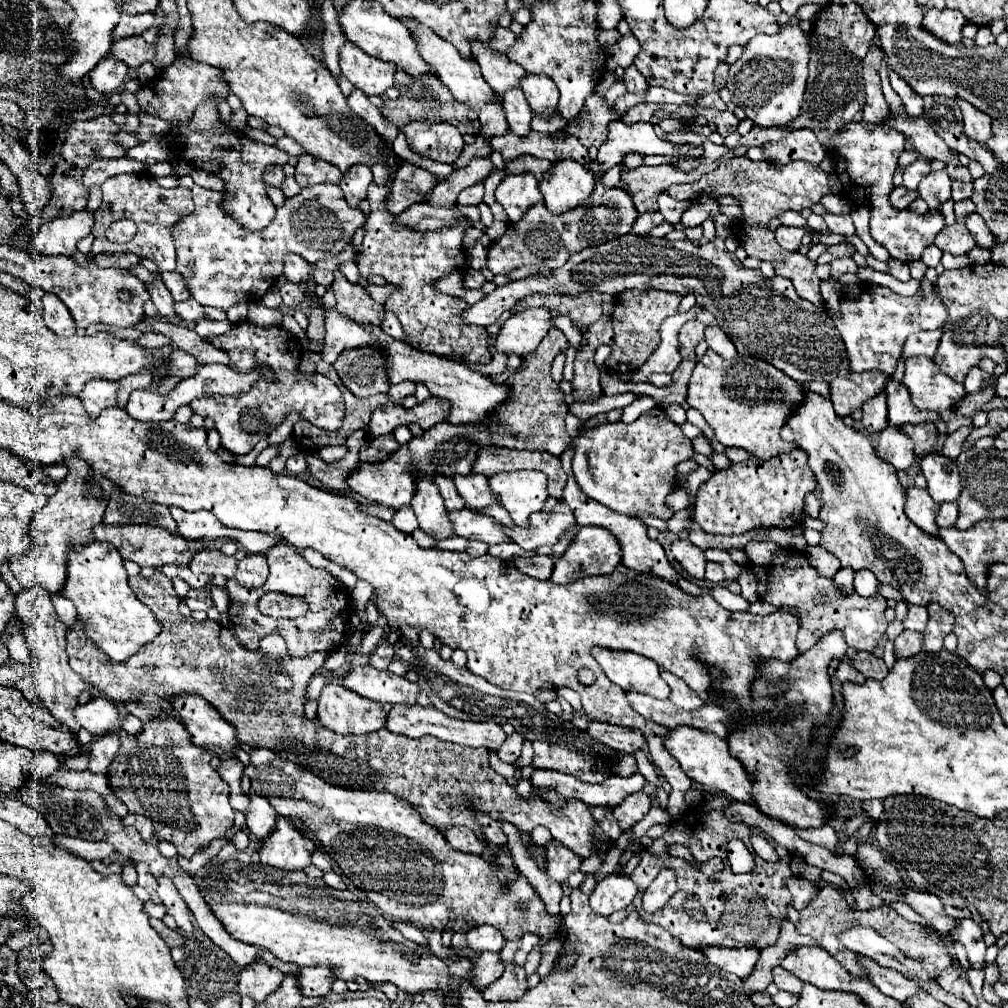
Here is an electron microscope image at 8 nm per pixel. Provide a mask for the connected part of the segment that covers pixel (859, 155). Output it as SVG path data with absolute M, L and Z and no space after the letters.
M849 124L831 144L835 156L835 172L851 200L857 199L858 205L871 210L871 236L887 248L891 258L901 262L921 260L923 250L933 242L935 234L943 230L945 220L937 210L929 210L925 216L915 212L897 210L889 206L889 196L894 190L893 177L898 167L899 156L905 146L905 136L891 126L875 124Z

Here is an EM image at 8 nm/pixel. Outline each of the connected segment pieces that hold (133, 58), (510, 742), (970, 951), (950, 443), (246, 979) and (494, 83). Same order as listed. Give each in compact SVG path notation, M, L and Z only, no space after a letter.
M133 36L133 38L123 38L123 40L113 42L111 54L115 58L123 60L129 68L135 68L143 62L153 60L155 48L153 48L153 44L147 44L141 36Z
M521 734L509 736L509 738L503 742L503 746L497 750L499 758L501 758L503 762L507 762L507 764L515 764L517 758L519 758L519 754L521 754L521 744L523 744L523 736L521 736Z
M955 920L955 928L947 932L947 940L953 944L961 944L969 956L969 964L973 968L983 968L985 966L985 942L983 942L983 932L981 928L971 920Z
M959 428L957 432L949 434L947 440L945 440L945 444L943 444L941 454L947 456L947 458L951 458L951 460L955 460L955 458L961 454L963 442L965 442L965 438L969 436L969 432L971 432L971 428Z
M257 960L253 966L241 968L239 992L243 996L253 998L259 1004L271 992L275 992L281 982L283 982L283 972L279 972L277 968L265 964L263 960Z
M475 42L471 46L471 50L473 50L473 58L481 66L483 78L499 96L503 96L507 90L519 86L521 80L527 76L527 72L519 64L507 60L505 54L497 52L481 42Z

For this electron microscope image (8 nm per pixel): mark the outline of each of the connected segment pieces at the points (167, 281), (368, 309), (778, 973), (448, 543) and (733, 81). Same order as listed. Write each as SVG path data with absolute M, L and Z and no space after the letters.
M163 272L163 274L161 274L161 280L163 280L163 284L169 288L169 292L173 294L173 298L175 298L177 302L191 298L189 288L187 288L187 282L183 280L183 276L179 276L179 272Z
M335 270L335 280L331 284L335 298L337 298L337 312L342 315L349 316L355 322L367 322L371 326L381 326L383 320L383 306L379 302L375 302L369 292L359 286L359 284L351 284L339 270Z
M775 968L773 970L773 982L781 988L781 990L787 990L787 992L793 992L793 994L799 994L801 992L801 982L795 980L795 976L791 976L791 972L787 972L785 968Z
M451 538L451 540L445 540L443 544L439 542L439 548L443 548L443 550L467 550L467 546L469 546L469 540L465 540L465 538Z
M793 16L777 36L755 36L745 46L743 56L731 64L727 78L731 102L743 108L747 118L757 126L787 126L799 114L809 62L809 46L805 34L799 28L799 22L801 20Z

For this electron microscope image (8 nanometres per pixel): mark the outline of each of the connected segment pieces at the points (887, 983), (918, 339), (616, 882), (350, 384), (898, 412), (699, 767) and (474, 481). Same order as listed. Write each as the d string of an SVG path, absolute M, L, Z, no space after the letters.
M861 958L861 964L869 976L869 980L885 994L891 996L899 1002L907 1002L907 998L911 998L915 992L921 992L919 984L915 984L915 980L907 980L901 972L883 968L879 964L875 964L869 958Z
M941 328L937 330L927 330L927 332L915 332L907 338L903 346L903 356L927 356L933 358L937 346L939 346L939 336L943 334Z
M609 876L601 882L597 882L589 902L595 914L609 916L615 910L625 910L637 894L637 886L623 876Z
M347 348L339 354L335 370L341 382L357 396L369 398L387 392L387 360L379 348Z
M895 378L887 380L885 386L887 406L889 406L889 424L903 426L903 424L919 424L919 422L939 422L941 416L931 410L919 410L911 404L911 394L907 386Z
M677 726L669 732L665 746L679 760L681 768L691 780L709 790L723 792L737 802L751 802L751 774L747 772L747 768L743 768L743 764L739 764L739 760L735 760L735 756L731 756L727 742L719 736L689 726Z
M467 474L467 476L455 476L455 486L465 500L465 506L471 510L483 510L487 506L493 506L499 502L495 492L489 488L489 480L481 474Z

